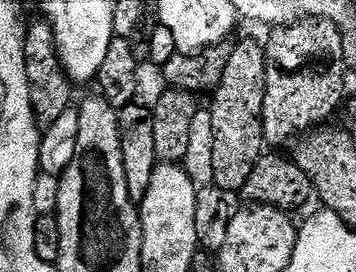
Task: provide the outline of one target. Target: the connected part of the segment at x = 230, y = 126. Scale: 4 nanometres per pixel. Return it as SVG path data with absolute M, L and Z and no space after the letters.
M240 41L231 46L232 54L226 63L226 71L222 71L222 83L210 97L212 122L214 123L214 179L215 188L224 189L230 195L241 192L250 179L250 171L266 153L264 139L264 88L266 87L266 49L256 41Z

